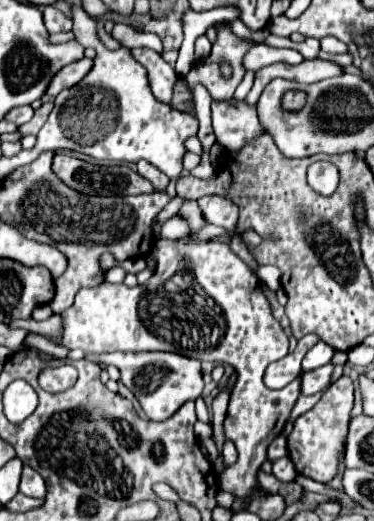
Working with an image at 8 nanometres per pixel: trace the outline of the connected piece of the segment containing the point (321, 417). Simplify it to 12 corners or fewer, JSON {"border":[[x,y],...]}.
{"border":[[343,375],[295,421],[297,473],[329,483],[341,465],[353,381]]}

